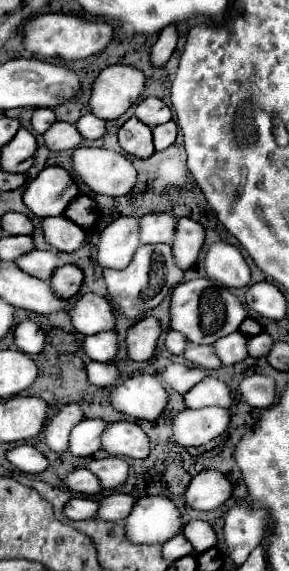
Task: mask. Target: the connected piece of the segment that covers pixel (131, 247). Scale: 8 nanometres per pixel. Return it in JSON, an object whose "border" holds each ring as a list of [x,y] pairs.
{"border":[[[119,217],[101,231],[97,245],[97,261],[101,267],[125,269],[135,255],[139,241],[139,219]]]}

